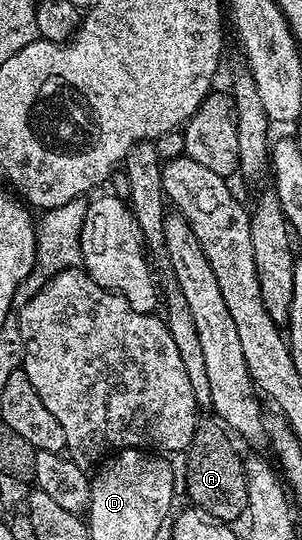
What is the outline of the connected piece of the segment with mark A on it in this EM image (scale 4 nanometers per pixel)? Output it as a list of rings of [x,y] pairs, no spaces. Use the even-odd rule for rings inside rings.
[[[199,419],[196,430],[192,434],[192,442],[184,453],[186,492],[190,495],[189,503],[193,507],[204,509],[209,516],[221,518],[226,522],[238,520],[241,516],[243,519],[248,502],[243,453],[238,453],[231,433],[217,419],[209,419]]]

